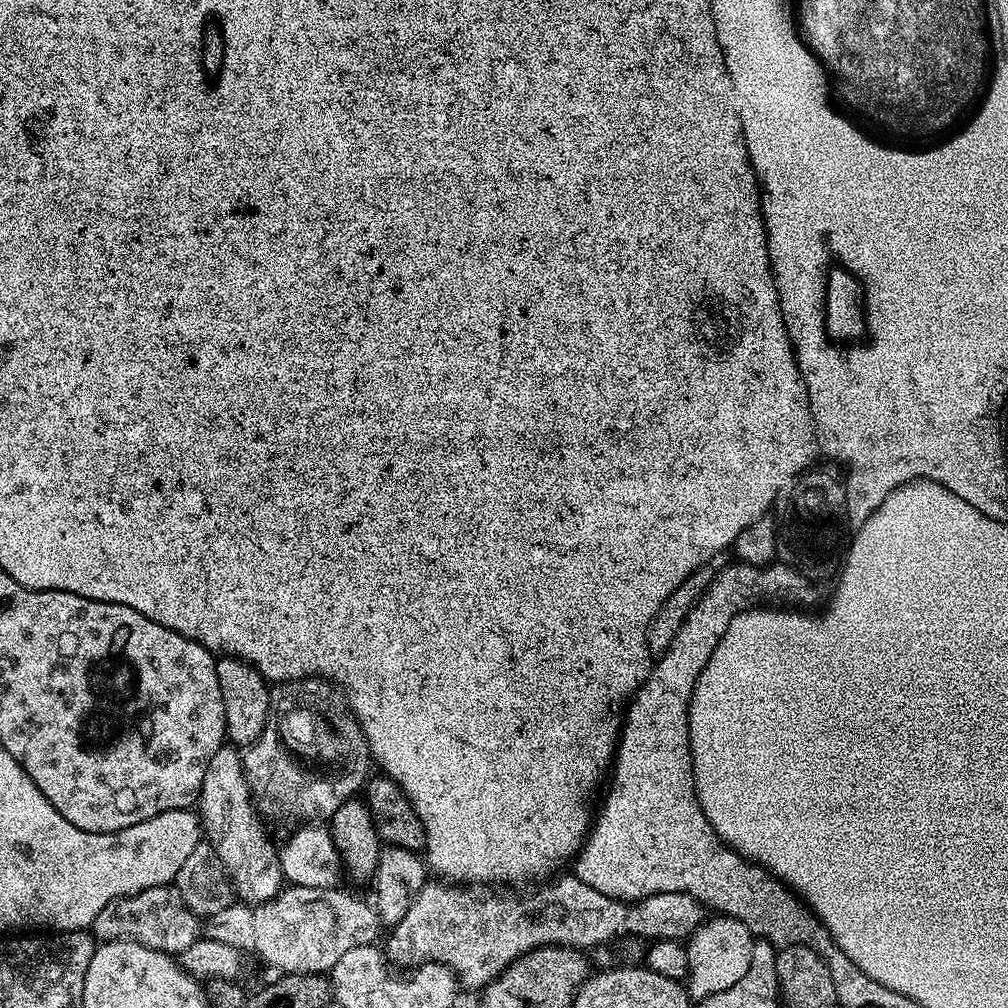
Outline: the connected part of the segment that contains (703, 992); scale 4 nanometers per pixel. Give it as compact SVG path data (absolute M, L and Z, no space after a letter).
M716 914L705 919L687 941L688 973L686 987L693 1001L701 1002L707 996L728 990L745 977L750 970L757 937L738 918Z

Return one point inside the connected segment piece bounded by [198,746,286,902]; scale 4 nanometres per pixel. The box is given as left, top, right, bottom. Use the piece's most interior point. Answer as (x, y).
(225, 808)

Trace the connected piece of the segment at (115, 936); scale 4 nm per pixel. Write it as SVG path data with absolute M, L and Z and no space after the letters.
M163 884L150 890L142 890L138 894L111 900L109 904L102 906L102 911L98 913L98 918L94 918L90 931L100 942L133 940L159 952L179 954L186 950L186 946L192 946L196 940L201 939L202 920L189 910L175 887Z

